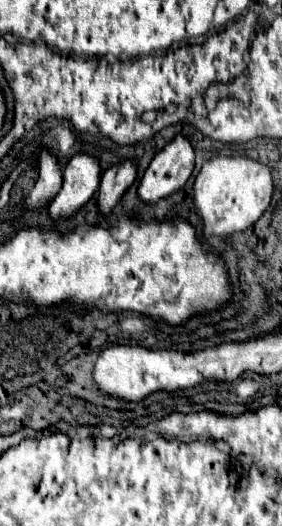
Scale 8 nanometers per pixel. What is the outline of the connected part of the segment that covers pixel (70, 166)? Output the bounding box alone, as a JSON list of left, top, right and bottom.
[50,153,100,223]

